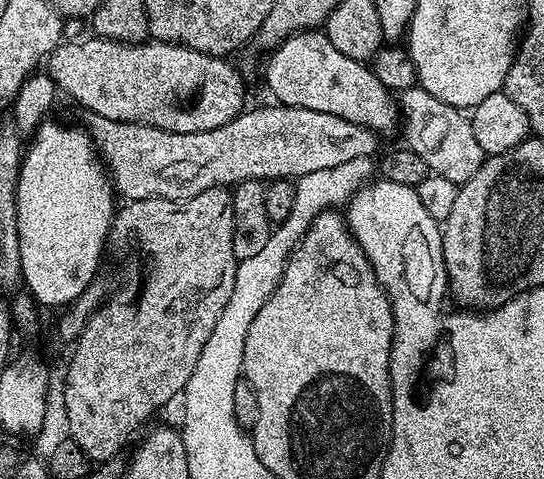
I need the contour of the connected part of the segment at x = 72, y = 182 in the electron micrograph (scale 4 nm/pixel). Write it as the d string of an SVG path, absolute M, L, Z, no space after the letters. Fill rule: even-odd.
M43 120L35 129L28 141L30 146L27 144L21 154L17 189L18 242L22 281L29 295L39 306L66 307L99 276L98 260L102 257L102 248L108 245L110 225L116 212L116 194L89 132L50 120Z

